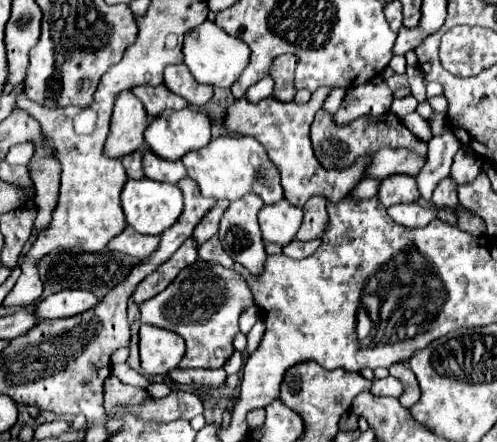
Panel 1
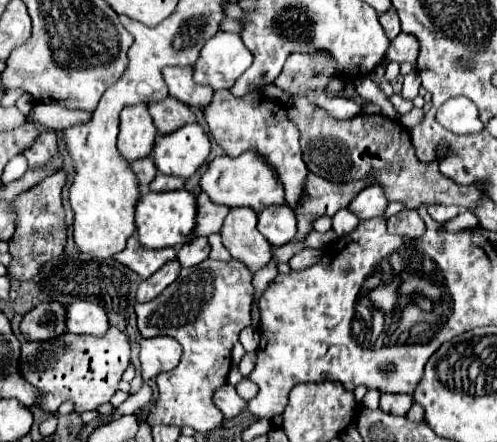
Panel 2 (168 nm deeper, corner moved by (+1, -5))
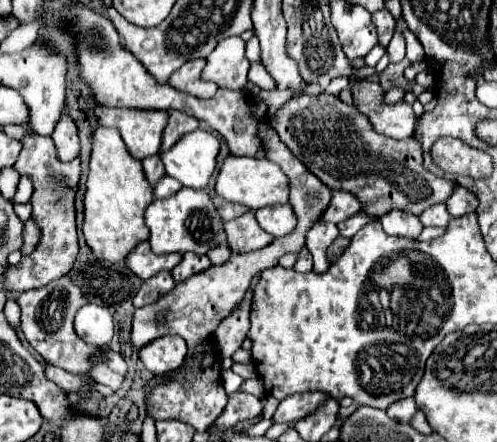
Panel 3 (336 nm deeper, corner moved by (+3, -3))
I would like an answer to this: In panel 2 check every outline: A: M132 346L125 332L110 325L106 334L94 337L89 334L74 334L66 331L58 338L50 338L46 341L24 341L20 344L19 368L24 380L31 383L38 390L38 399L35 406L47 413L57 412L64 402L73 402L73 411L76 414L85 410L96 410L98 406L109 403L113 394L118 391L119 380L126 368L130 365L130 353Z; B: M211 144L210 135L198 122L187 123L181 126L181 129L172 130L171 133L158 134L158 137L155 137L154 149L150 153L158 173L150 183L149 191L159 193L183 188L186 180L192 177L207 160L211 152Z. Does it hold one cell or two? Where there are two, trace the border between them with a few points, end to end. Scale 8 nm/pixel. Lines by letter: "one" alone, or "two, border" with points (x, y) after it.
A: one
B: two, border (158, 173), (166, 173), (186, 179)

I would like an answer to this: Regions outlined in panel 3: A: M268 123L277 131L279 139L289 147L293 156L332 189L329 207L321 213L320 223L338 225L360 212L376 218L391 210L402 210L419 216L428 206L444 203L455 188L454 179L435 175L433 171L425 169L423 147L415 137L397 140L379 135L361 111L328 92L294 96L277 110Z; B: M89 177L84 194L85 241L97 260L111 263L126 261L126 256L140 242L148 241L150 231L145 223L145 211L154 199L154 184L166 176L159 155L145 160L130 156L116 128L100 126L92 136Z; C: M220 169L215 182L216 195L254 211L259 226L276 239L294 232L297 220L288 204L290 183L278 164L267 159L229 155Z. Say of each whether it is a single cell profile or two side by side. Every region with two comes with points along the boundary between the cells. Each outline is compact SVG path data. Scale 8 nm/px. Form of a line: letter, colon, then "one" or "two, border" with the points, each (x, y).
A: two, border (332, 190), (350, 191), (359, 201), (360, 211)
B: two, border (142, 161), (141, 166), (145, 179), (152, 187)
C: two, border (287, 203), (271, 204), (254, 211)

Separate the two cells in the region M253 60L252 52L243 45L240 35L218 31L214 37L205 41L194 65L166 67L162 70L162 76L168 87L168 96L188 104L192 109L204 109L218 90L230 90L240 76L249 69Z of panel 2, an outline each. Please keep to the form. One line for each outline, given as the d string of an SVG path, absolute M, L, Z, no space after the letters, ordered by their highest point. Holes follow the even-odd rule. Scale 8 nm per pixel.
M218 31L205 41L192 65L194 82L210 86L214 93L230 90L253 60L252 52L243 45L240 35Z
M192 66L166 67L162 76L168 87L168 96L188 104L192 109L204 109L213 99L214 91L210 86L194 82Z

